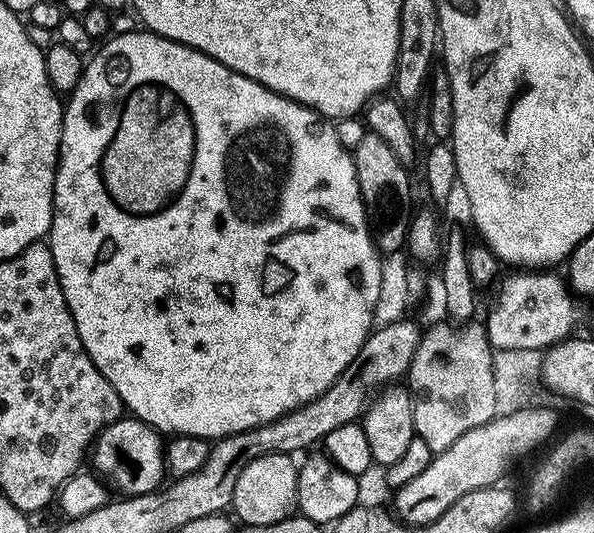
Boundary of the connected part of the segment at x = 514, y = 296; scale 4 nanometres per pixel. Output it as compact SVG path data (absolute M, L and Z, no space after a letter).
M513 272L501 284L499 306L492 310L487 324L486 337L496 351L545 352L553 346L562 344L576 333L577 306L574 295L569 291L566 279L559 278L555 272Z

